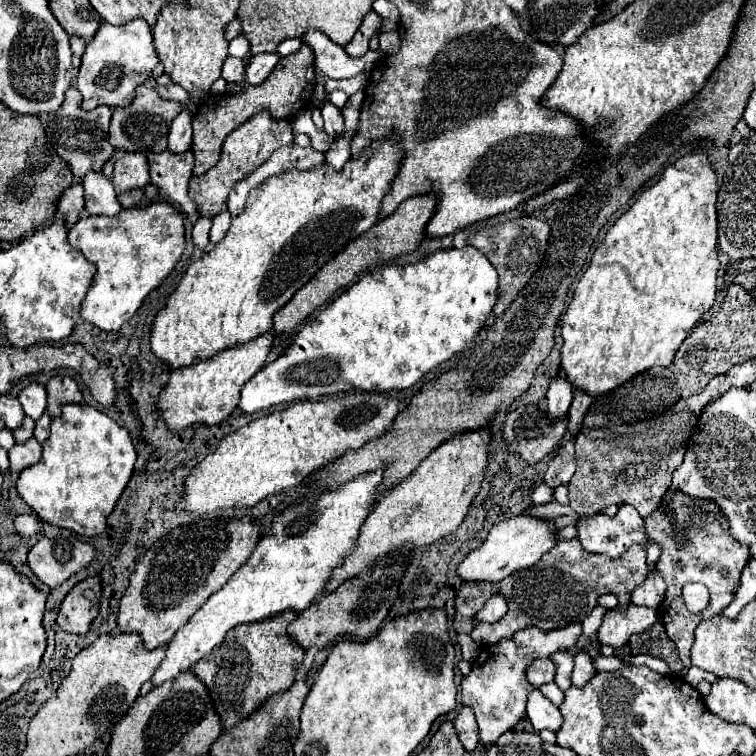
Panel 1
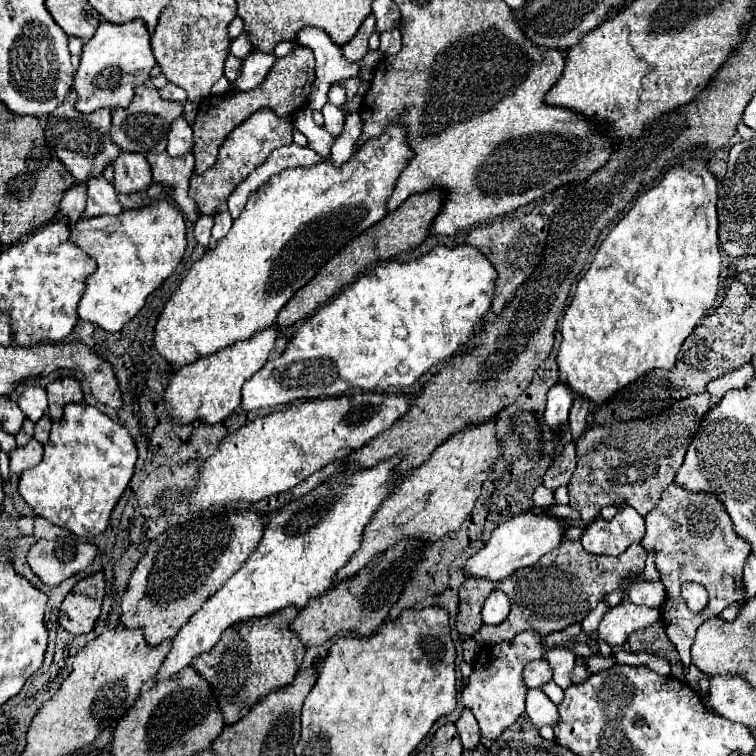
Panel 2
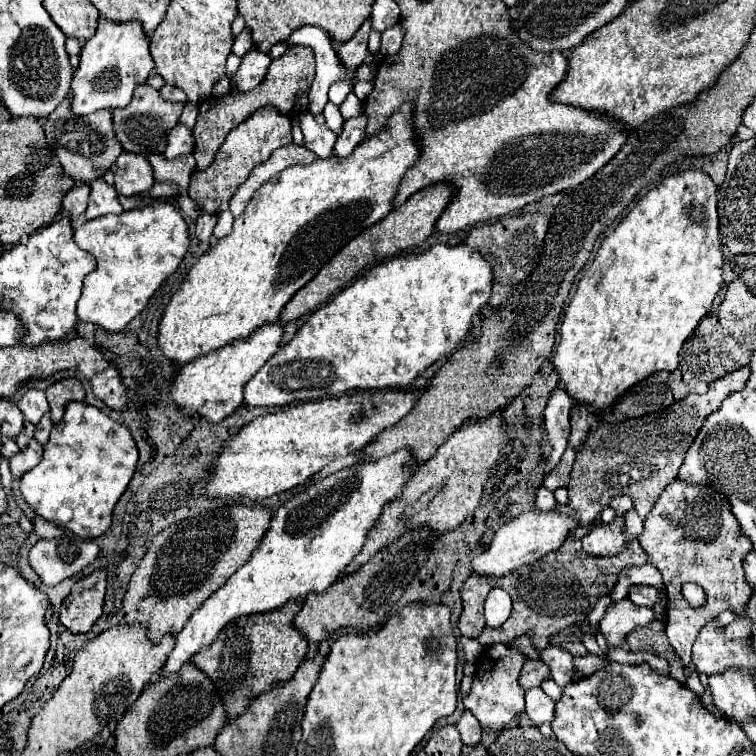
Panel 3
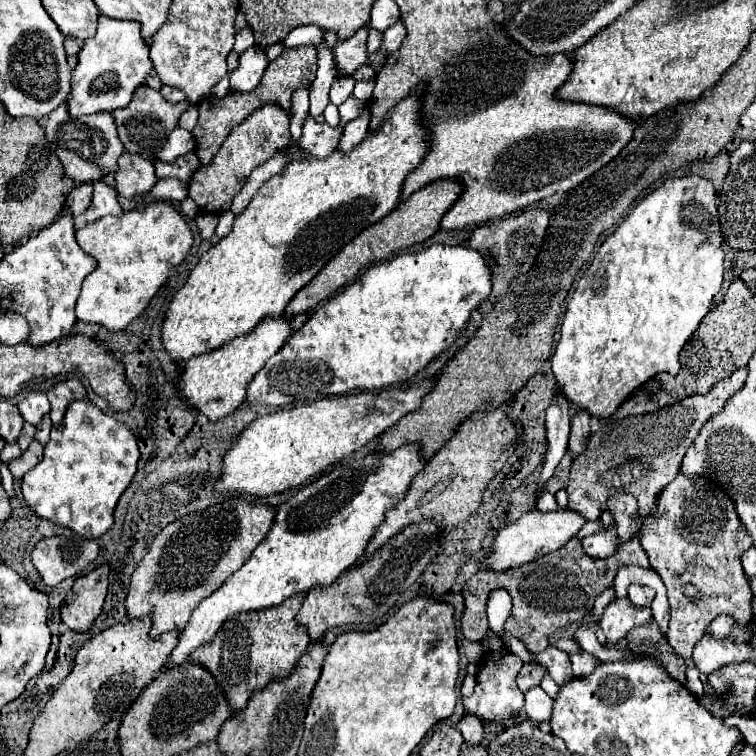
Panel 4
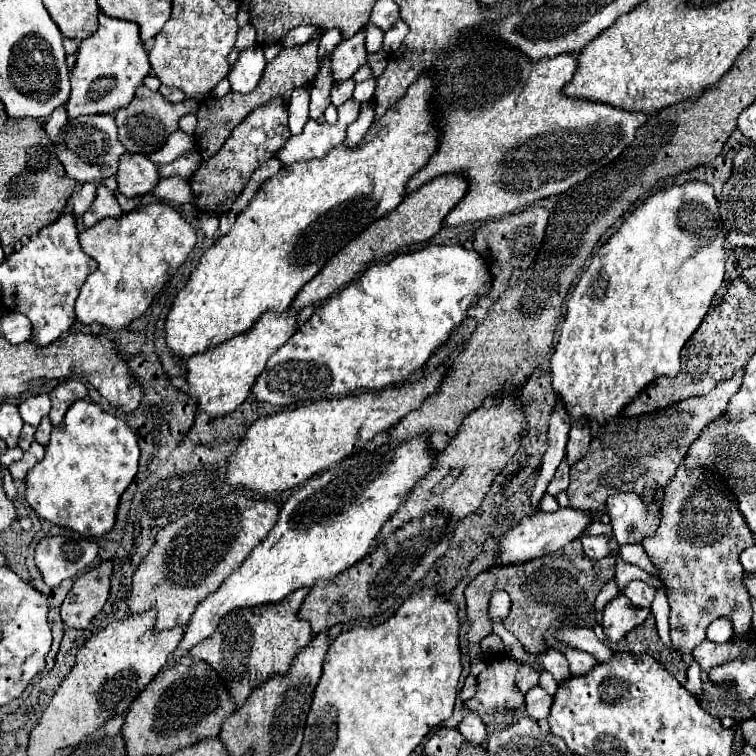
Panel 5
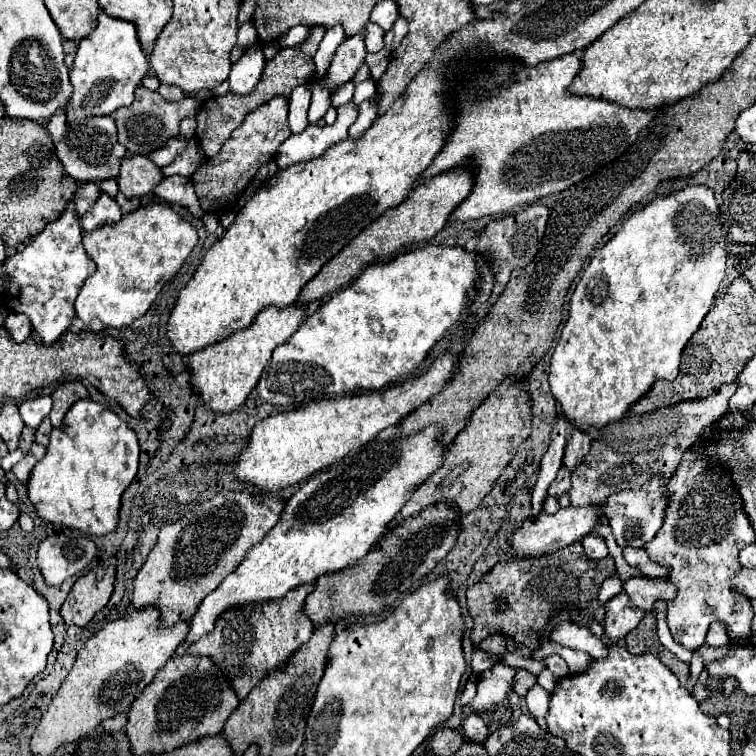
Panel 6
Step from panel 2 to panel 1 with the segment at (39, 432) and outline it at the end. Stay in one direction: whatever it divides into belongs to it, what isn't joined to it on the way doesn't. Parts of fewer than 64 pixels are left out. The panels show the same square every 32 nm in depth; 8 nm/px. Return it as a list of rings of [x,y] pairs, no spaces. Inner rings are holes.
[[[44,412],[44,414],[36,420],[34,438],[36,438],[38,442],[44,442],[44,440],[48,438],[48,434],[50,434],[50,414],[48,414],[48,412]]]

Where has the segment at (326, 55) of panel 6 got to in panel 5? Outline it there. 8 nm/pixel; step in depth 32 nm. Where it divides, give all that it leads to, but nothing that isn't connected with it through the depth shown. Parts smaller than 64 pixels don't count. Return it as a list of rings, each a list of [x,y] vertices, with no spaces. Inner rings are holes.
[[[324,30],[324,34],[322,34],[322,40],[320,40],[320,50],[318,50],[318,56],[322,56],[322,54],[330,54],[332,50],[334,50],[334,46],[336,44],[340,44],[342,42],[342,36],[340,36],[340,32],[338,30]]]

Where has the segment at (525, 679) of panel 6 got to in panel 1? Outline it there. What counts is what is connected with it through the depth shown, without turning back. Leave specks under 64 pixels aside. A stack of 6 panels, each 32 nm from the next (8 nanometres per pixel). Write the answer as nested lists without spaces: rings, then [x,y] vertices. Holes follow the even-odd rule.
[[[550,658],[536,660],[536,662],[530,664],[530,668],[528,668],[528,680],[530,680],[530,684],[534,684],[534,686],[546,684],[546,682],[554,682],[554,676],[556,676],[556,664],[554,664]]]

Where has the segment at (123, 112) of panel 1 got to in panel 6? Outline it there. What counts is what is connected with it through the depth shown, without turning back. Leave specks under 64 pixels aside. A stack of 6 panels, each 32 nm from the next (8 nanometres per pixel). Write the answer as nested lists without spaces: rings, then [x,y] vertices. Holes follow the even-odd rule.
[[[144,86],[136,88],[136,98],[130,106],[120,108],[114,112],[114,120],[118,126],[118,140],[130,154],[152,154],[154,150],[162,148],[168,138],[178,134],[178,124],[186,116],[194,116],[200,108],[200,102],[196,98],[182,98],[178,102],[164,100],[158,92],[152,92]]]

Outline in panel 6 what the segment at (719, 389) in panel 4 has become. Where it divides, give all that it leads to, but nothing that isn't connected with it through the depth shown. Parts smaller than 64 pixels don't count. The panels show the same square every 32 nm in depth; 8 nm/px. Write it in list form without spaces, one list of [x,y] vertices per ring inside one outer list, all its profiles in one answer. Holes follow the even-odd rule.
[[[738,378],[730,384],[722,384],[706,398],[686,400],[642,416],[626,414],[622,420],[600,428],[592,440],[588,456],[572,470],[572,488],[568,492],[570,504],[576,508],[602,506],[610,494],[640,488],[654,476],[668,482],[674,476],[684,452],[706,432],[706,428],[710,428],[710,424],[726,414],[728,400],[736,392],[736,386]]]

